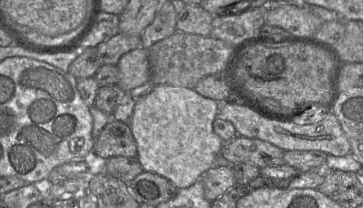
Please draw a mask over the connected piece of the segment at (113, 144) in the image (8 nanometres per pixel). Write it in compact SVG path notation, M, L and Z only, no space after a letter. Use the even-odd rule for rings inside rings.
M114 120L106 124L95 141L99 162L116 156L137 157L137 145L128 124Z

